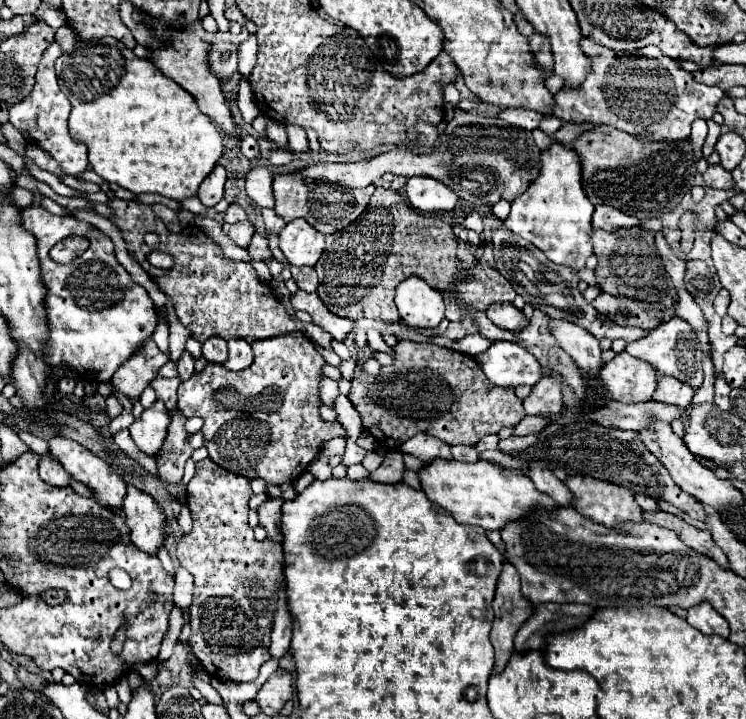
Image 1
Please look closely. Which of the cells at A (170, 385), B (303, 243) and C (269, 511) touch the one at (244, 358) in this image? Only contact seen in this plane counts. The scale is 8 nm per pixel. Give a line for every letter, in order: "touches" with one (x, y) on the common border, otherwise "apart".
A: apart
B: apart
C: apart

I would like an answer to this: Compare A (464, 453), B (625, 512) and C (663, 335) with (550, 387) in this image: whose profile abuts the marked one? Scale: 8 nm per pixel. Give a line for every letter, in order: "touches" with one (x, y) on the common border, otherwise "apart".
A: apart
B: apart
C: apart

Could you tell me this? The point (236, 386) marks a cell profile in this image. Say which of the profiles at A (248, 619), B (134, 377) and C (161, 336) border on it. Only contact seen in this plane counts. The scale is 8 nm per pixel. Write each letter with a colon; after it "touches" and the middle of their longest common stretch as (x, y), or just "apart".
A: touches (228, 470)
B: apart
C: apart

